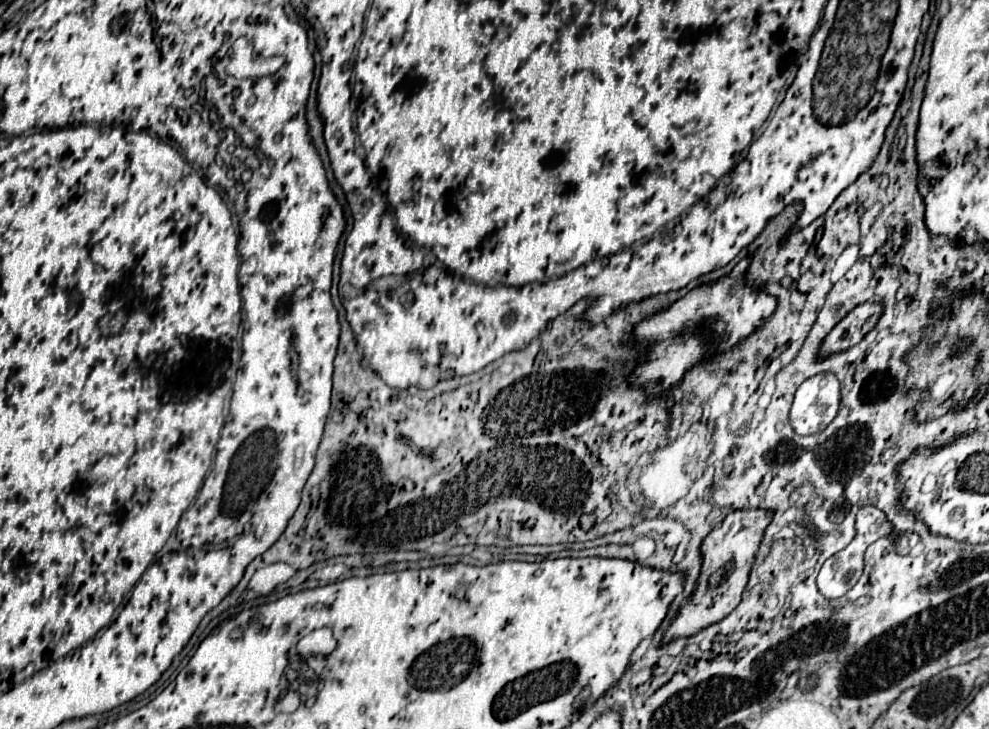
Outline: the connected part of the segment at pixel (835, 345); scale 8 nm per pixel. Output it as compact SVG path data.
M867 301L857 305L845 319L841 319L833 331L823 341L823 353L843 351L855 343L859 343L879 321L883 315L883 305L879 301Z

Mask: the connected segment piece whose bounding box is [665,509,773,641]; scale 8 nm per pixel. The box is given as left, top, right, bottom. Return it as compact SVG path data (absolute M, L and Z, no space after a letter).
M739 509L739 511L729 513L725 517L725 521L723 521L723 525L719 529L713 529L705 537L705 541L701 545L703 571L701 571L701 577L699 577L697 593L679 611L677 619L673 621L673 625L665 633L665 641L677 639L677 637L695 635L703 627L721 621L725 615L729 615L739 605L741 595L743 595L743 591L747 587L747 581L749 581L751 565L755 561L757 549L759 549L761 539L763 539L763 531L769 527L771 519L773 519L773 511L771 509L757 509L757 511L753 511L753 509L749 509L749 511L747 509Z

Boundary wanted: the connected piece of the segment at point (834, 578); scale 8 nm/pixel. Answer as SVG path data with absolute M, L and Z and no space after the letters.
M843 551L835 555L835 559L827 559L819 571L817 587L819 591L829 597L837 599L843 597L861 577L863 563L843 563Z

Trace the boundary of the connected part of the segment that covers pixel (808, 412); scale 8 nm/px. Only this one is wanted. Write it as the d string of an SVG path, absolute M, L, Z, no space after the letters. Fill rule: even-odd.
M819 373L803 381L791 407L791 425L799 435L813 435L835 418L841 403L841 385L833 373Z

